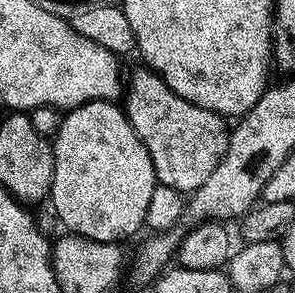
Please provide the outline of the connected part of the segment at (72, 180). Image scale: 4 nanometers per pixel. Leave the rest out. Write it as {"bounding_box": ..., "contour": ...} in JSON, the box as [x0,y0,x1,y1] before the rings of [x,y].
{"bounding_box":[49,102,156,243],"contour":[[[85,102],[65,111],[58,133],[53,135],[52,145],[54,179],[49,201],[54,202],[54,210],[69,233],[101,242],[121,243],[122,238],[130,238],[146,226],[148,203],[152,188],[156,185],[154,169],[148,148],[144,148],[140,136],[136,136],[121,105],[114,102]]]}

